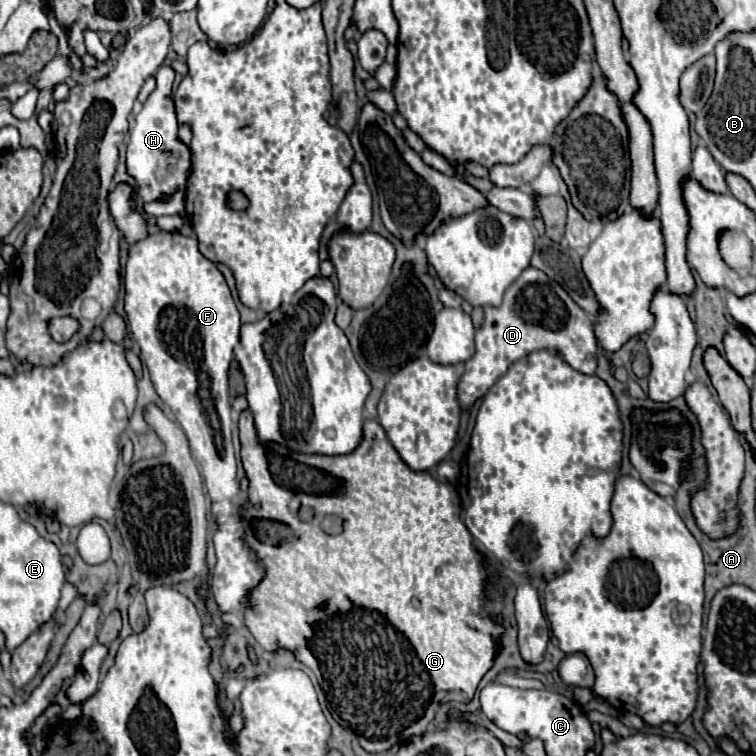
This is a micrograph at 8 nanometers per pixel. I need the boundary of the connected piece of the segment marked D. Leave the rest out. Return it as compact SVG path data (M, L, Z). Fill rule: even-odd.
M528 267L516 283L508 287L500 307L484 307L484 323L476 331L476 353L464 363L466 371L458 383L460 407L472 407L514 361L538 349L560 353L580 373L594 373L598 365L598 345L592 333L594 319L580 309L556 281L548 279L544 271Z

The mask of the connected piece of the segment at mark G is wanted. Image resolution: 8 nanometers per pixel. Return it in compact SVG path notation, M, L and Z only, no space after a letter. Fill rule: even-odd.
M244 413L240 415L240 457L242 457L242 465L246 471L246 477L250 481L250 489L248 489L248 505L242 511L243 518L250 521L260 521L260 519L268 519L268 521L278 521L288 525L294 531L294 537L278 543L278 545L268 545L257 542L253 537L250 528L246 529L245 543L249 551L252 551L258 559L260 565L264 567L264 579L248 593L248 607L244 607L244 625L250 631L250 635L256 639L256 643L266 649L266 651L276 651L278 647L286 647L290 651L296 653L296 659L302 661L304 665L308 665L316 677L318 683L328 691L328 701L334 713L334 719L338 723L344 723L346 727L350 727L360 739L362 749L366 749L368 753L384 753L390 747L394 747L396 743L412 737L412 735L422 735L428 727L428 723L434 719L436 709L442 703L450 703L450 701L458 701L458 703L468 703L474 697L474 691L480 683L480 679L484 677L484 673L492 667L494 655L496 655L496 641L502 633L502 627L492 623L490 615L484 611L484 597L482 597L482 585L488 577L486 567L482 567L482 559L484 555L474 549L472 545L472 535L466 529L466 525L460 521L460 499L456 489L450 483L440 483L436 481L430 473L416 473L412 471L396 453L396 449L392 447L392 443L388 441L384 429L380 427L380 423L376 419L368 419L364 421L364 433L362 433L362 443L356 451L352 451L350 455L300 455L294 451L288 451L288 447L280 447L280 443L260 443L258 435L256 435L256 427L252 421L252 415ZM274 457L292 457L298 459L310 467L316 467L320 471L330 473L332 477L336 477L340 481L338 489L332 495L300 495L302 499L302 509L300 513L290 513L288 511L288 501L292 497L292 491L276 485L276 481L272 479L270 473L270 461ZM328 517L328 525L338 525L340 523L340 531L332 533L332 527L324 529L324 521Z

